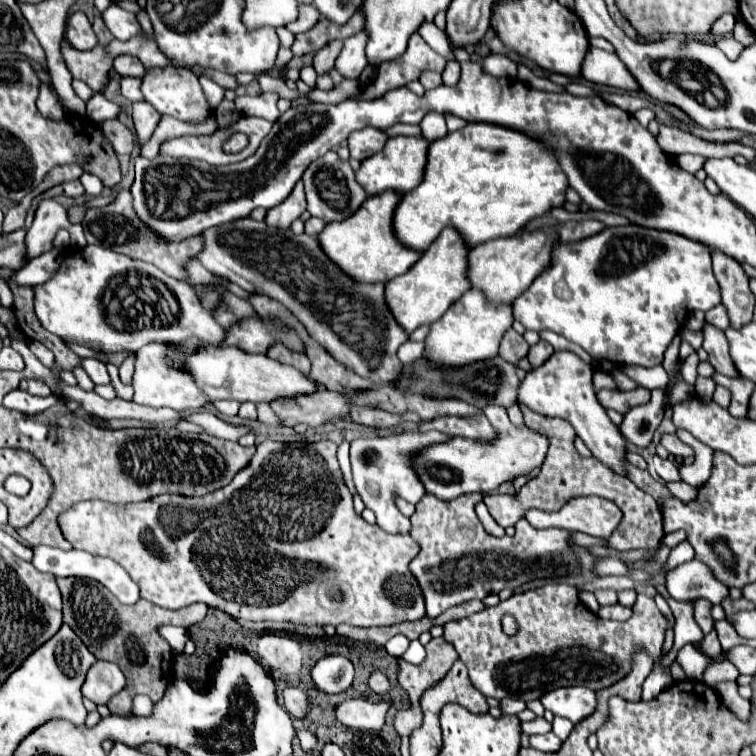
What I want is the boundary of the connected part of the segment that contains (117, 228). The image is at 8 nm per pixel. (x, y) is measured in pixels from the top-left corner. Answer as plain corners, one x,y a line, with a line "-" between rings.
119,193
117,201
107,207
91,207
87,209
87,215
83,219
83,233
87,243
99,245
103,249
127,255
131,259
139,259
145,263
153,263
163,273
175,279
187,279
185,267
189,259
195,259
203,251
203,235
195,235
183,241
165,241
159,237
151,227
147,227
133,209
133,197
129,193

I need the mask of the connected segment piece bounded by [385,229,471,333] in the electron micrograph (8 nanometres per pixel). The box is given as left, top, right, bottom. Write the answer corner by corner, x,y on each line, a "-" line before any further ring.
443,229
443,233
429,245
421,259
403,275
391,279
385,287
387,305
395,313
395,319
407,333
413,333
419,325
431,325
437,321
465,291
471,289
467,277
469,247
457,229

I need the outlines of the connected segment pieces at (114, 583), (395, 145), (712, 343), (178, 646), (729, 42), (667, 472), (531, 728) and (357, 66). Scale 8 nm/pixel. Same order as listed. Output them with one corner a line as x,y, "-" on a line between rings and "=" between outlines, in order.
39,545
39,547
35,547
35,557
33,557
31,563
39,571
51,573
55,577
87,577
87,579
95,579
101,585
105,585
123,605
133,605
133,603
139,601
139,587
137,587
137,583
129,577
129,573
119,563
115,563
115,561
111,561
107,557
97,557
97,555
87,553
87,551
77,551
77,549
63,551
63,549
=
403,135
391,137
391,139
393,141
387,141
381,153
371,155
371,159
363,161
361,169
357,171
357,181
363,185
363,189
367,189
367,195
379,195
387,189
407,193
423,181
429,141
423,137
403,137
=
703,325
703,335
705,335
705,343
703,349
709,353
709,363
713,365
715,371
727,375
727,377
741,377
739,371
735,369
731,355
729,355
729,345
727,339
723,335
723,331
719,329
711,329
711,325
=
165,625
165,627
159,627
159,633
161,633
161,637
167,639
167,643
169,643
171,649
173,649
173,653
183,653
183,647
185,647
185,643
187,643
187,639
189,639
187,629
=
721,37
715,41
715,45
732,61
737,59
743,51
743,45
739,45
739,41
735,41
733,37
=
655,457
655,461
657,461
657,473
659,473
659,477
661,477
665,483
681,481
679,467
677,467
673,461
669,461
669,459
659,459
659,457
=
537,717
533,721
521,722
521,729
523,733
528,735
539,735
550,732
552,730
552,725
543,717
=
359,31
353,37
345,39
343,51
335,61
335,67
347,77
347,79
357,79
361,75
361,71
367,65
367,57
365,57
365,45
367,45
367,33

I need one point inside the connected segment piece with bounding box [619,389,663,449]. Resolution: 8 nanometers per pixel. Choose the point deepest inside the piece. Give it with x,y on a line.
639,425

